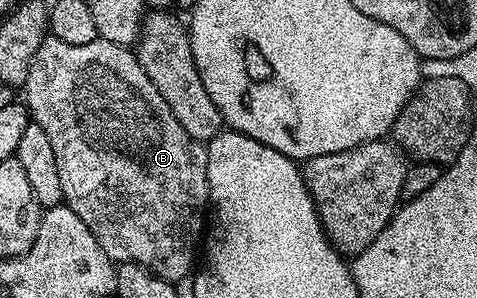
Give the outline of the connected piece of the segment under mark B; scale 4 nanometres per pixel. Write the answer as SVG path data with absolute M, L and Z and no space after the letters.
M47 37L36 49L36 57L32 61L32 69L28 69L28 81L24 88L25 102L34 103L28 111L29 118L48 133L48 141L52 141L52 150L56 153L56 169L60 169L60 185L62 186L62 198L65 206L70 207L92 229L96 241L108 253L108 257L123 263L141 263L143 267L156 269L157 275L162 279L182 281L187 278L190 266L194 263L194 239L201 240L204 235L204 216L208 211L209 185L208 169L206 168L206 148L201 143L194 142L188 133L184 133L184 125L176 121L176 113L168 109L168 101L160 97L156 85L148 81L148 73L138 63L137 54L131 48L121 47L107 39L93 39L88 45L68 45L68 41L60 41L53 37Z

